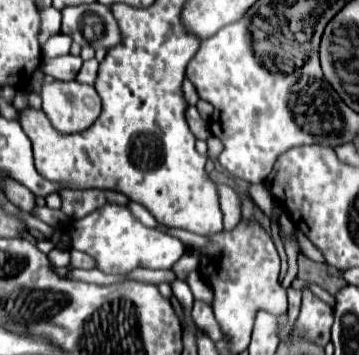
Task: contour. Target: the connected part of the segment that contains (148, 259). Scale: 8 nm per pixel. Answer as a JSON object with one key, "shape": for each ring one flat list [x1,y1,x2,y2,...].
{"shape":[[105,204,81,220,67,222,63,230,69,234,71,226,75,232,73,248,79,252,87,252,95,260,97,270,105,274,129,274,135,268,171,270,173,264,185,252,185,244,179,238,143,226,127,206,119,206,119,204]]}

